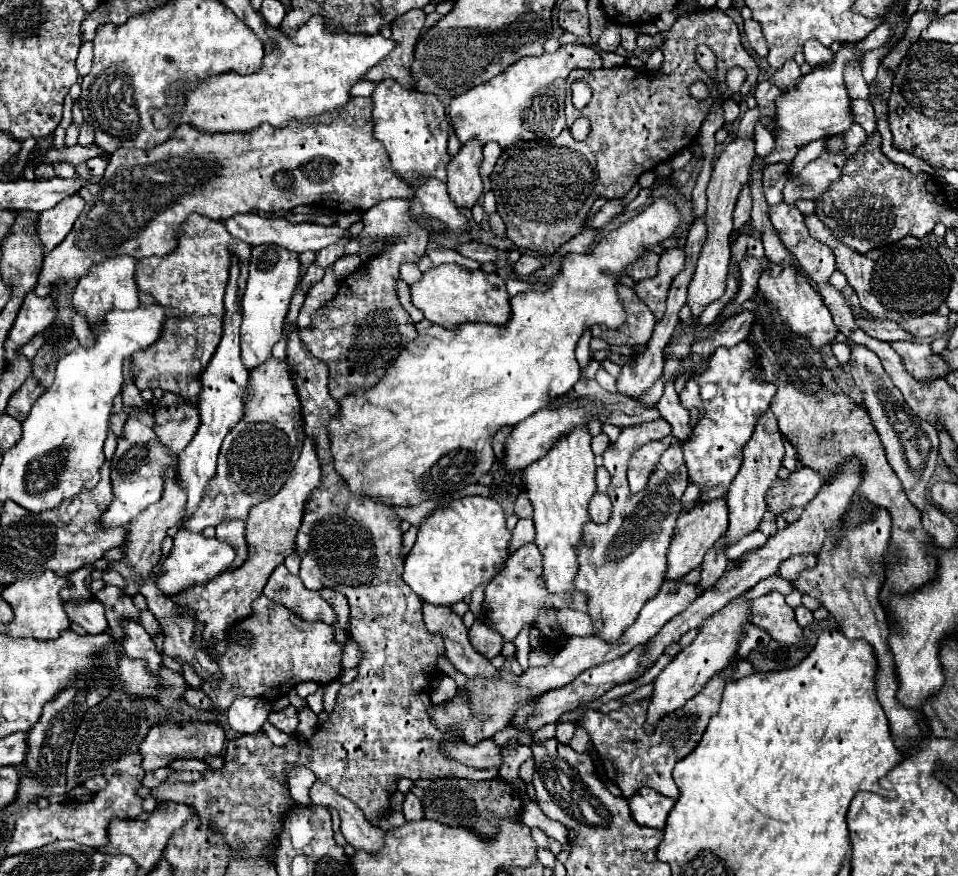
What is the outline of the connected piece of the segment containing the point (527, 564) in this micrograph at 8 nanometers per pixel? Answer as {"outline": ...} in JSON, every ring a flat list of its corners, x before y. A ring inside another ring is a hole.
{"outline":[[533,542,523,544,509,556,505,570,501,574,497,574,491,584,487,584,485,602,483,602,483,610,481,610,481,622,487,624,489,628,495,628,509,642,509,640,515,640,515,636,523,628,533,626,535,618,539,614,543,614,543,610,572,608,588,612,585,594,576,590,572,593,565,593,564,605,562,605,561,596,547,592,545,586,541,584,541,578,543,578,543,556,539,554,539,548]]}

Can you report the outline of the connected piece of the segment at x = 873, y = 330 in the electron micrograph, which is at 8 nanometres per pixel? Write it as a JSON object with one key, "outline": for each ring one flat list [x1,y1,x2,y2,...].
{"outline":[[855,318,857,326,867,332,869,336,875,336,879,340,885,340,885,342,893,342,893,340,911,340,911,336,901,330,895,322,889,322,889,320,875,320,875,322,869,322,869,320,863,320,863,318]]}

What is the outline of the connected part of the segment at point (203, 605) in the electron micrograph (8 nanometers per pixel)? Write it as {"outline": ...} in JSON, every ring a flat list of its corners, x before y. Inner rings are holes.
{"outline":[[305,438,301,456,289,474,283,488,271,496,269,500,253,506,249,510,249,518,245,522,245,538,249,544,249,556,245,564,233,572,223,572,219,578,213,578,207,582,207,586,191,588,179,596,175,596,175,602,193,608,197,620,203,624,203,642,207,642,209,648,215,648,217,654,225,652,225,630,235,624,241,618,247,618,251,614,251,604,255,598,261,596,263,586,267,584,271,572,283,564,283,560,295,550,295,534,299,532,301,518,303,518,303,506,311,492,321,482,321,466,315,454,315,442,313,438]]}

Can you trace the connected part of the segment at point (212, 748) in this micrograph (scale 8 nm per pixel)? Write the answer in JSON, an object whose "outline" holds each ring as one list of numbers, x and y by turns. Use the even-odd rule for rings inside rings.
{"outline":[[183,722,183,724,165,724,153,726,141,744,143,768,153,772,157,768,167,768,171,762,181,758,205,758,205,756,219,756,223,752,225,734,219,724,209,722]]}

